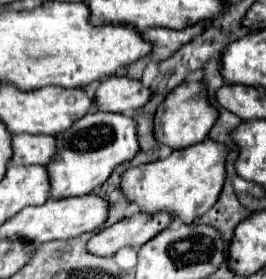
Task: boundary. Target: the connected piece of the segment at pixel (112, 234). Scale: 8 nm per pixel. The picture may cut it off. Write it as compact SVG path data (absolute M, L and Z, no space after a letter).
M137 211L131 217L95 233L87 243L87 247L95 255L109 257L109 255L115 255L121 247L145 245L157 233L167 229L173 221L175 221L175 215L173 213L169 215L167 211L159 211L159 213Z

